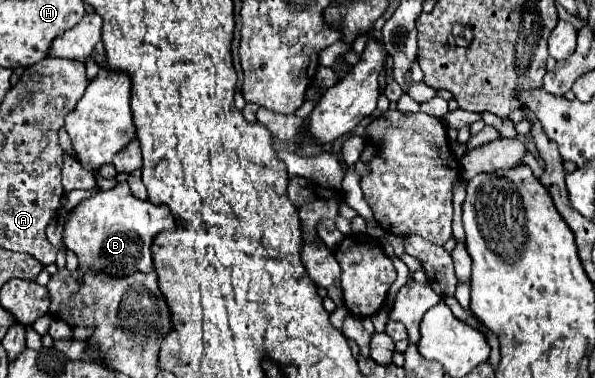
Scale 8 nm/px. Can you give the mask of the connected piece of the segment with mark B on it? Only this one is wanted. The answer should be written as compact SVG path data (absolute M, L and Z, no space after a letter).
M116 184L82 200L64 226L64 244L76 252L80 272L108 272L112 276L128 276L134 272L150 272L152 240L164 230L176 230L178 224L168 206L154 206L148 200L132 196L128 184Z

